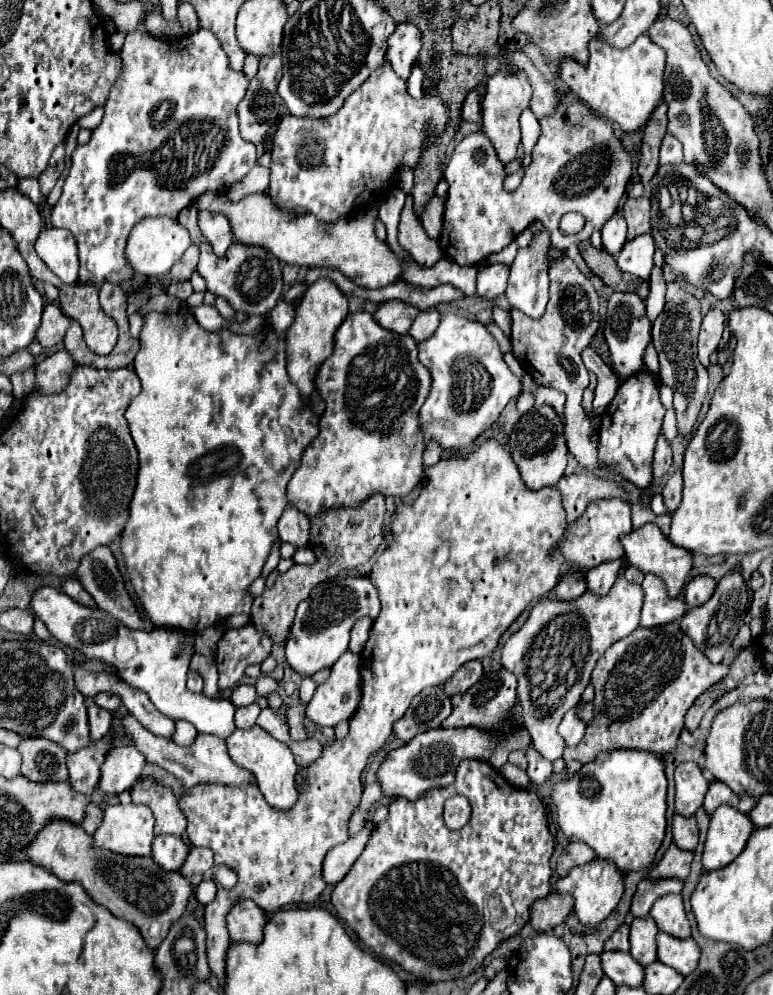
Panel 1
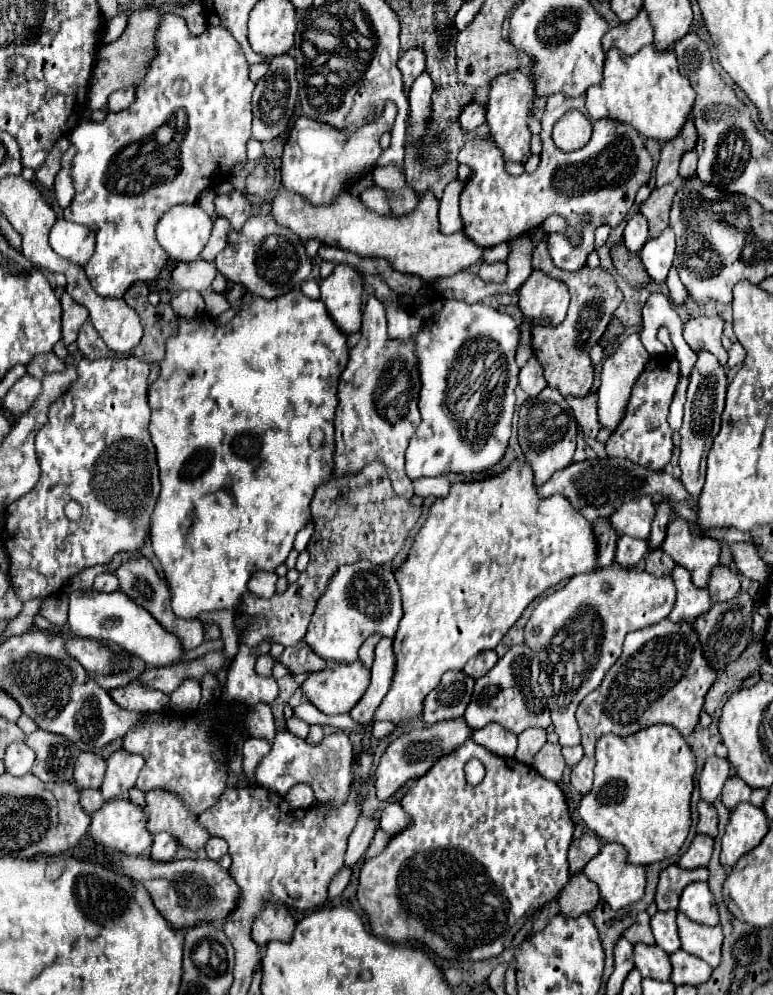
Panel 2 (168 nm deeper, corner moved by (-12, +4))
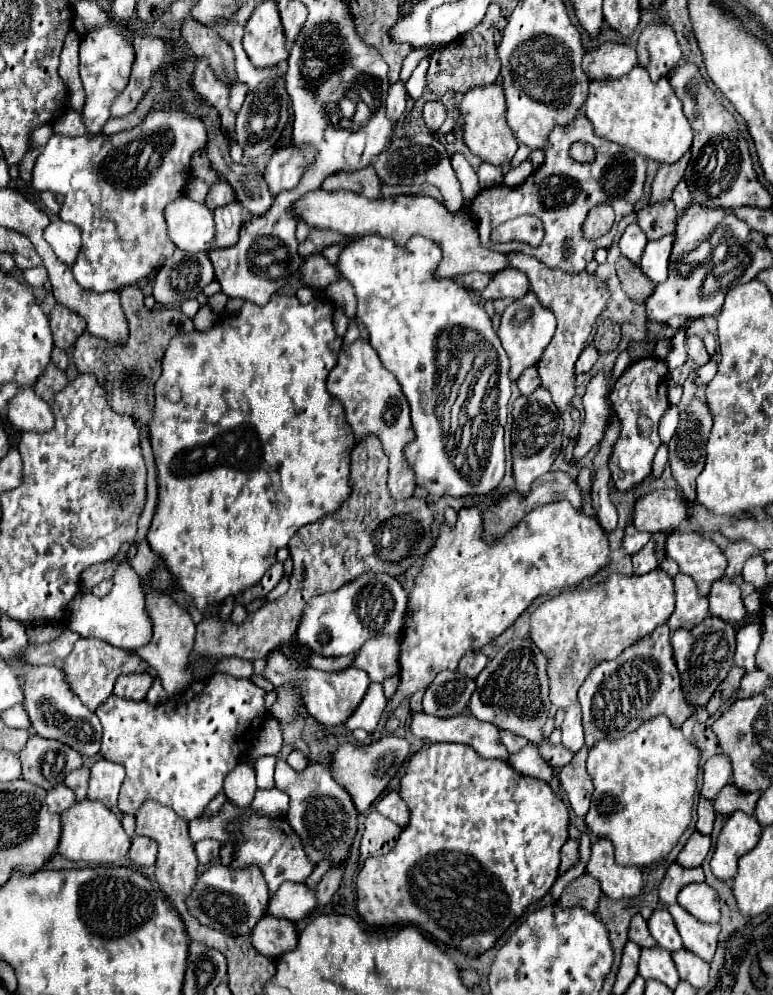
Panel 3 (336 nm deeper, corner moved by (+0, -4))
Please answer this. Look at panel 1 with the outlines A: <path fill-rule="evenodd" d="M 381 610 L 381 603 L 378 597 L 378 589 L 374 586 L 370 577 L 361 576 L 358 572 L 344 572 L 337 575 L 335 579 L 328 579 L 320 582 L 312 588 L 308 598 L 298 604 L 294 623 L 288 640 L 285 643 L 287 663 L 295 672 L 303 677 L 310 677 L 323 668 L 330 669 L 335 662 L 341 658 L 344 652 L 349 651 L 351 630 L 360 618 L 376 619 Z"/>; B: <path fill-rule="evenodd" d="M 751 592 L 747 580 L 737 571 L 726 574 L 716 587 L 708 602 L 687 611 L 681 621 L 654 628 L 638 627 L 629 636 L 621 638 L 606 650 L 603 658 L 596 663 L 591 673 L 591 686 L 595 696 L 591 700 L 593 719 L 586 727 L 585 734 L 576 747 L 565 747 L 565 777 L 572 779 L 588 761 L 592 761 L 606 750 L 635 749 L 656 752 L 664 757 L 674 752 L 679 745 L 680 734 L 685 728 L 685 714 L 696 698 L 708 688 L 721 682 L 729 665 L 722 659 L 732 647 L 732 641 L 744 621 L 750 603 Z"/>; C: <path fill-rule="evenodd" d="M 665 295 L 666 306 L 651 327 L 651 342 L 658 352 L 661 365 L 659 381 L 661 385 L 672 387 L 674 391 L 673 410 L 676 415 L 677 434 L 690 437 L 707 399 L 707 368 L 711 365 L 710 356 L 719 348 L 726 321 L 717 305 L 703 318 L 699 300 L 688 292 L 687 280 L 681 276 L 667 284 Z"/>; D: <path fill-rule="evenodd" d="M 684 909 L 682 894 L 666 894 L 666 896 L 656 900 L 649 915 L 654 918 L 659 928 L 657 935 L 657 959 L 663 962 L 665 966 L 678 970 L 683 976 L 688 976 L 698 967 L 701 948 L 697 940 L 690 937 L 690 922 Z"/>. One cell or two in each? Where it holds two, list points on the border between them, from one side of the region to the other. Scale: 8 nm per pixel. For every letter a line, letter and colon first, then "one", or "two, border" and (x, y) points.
A: one
B: two, border (679, 621), (679, 627), (709, 661), (712, 663), (722, 662)
C: two, border (703, 318), (696, 335), (696, 356), (706, 368)
D: two, border (659, 931), (663, 930), (675, 937), (689, 937)

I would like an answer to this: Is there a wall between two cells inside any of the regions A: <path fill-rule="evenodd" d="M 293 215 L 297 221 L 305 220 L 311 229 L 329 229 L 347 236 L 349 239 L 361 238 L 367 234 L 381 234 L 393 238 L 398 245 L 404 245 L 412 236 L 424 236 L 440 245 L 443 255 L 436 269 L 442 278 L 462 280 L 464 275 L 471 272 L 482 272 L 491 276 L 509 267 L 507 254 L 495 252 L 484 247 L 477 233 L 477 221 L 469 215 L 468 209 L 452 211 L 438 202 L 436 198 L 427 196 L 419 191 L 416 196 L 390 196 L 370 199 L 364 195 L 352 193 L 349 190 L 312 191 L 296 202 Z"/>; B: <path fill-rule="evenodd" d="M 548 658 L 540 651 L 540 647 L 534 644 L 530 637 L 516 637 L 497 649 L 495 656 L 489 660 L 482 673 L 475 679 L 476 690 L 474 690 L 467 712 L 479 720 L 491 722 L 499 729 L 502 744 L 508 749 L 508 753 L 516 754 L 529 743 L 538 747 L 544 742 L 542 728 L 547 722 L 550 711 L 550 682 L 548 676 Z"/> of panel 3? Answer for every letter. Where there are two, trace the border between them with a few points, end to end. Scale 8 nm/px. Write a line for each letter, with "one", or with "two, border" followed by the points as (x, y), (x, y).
A: one
B: two, border (499, 729), (508, 729), (513, 733), (523, 736), (529, 742)

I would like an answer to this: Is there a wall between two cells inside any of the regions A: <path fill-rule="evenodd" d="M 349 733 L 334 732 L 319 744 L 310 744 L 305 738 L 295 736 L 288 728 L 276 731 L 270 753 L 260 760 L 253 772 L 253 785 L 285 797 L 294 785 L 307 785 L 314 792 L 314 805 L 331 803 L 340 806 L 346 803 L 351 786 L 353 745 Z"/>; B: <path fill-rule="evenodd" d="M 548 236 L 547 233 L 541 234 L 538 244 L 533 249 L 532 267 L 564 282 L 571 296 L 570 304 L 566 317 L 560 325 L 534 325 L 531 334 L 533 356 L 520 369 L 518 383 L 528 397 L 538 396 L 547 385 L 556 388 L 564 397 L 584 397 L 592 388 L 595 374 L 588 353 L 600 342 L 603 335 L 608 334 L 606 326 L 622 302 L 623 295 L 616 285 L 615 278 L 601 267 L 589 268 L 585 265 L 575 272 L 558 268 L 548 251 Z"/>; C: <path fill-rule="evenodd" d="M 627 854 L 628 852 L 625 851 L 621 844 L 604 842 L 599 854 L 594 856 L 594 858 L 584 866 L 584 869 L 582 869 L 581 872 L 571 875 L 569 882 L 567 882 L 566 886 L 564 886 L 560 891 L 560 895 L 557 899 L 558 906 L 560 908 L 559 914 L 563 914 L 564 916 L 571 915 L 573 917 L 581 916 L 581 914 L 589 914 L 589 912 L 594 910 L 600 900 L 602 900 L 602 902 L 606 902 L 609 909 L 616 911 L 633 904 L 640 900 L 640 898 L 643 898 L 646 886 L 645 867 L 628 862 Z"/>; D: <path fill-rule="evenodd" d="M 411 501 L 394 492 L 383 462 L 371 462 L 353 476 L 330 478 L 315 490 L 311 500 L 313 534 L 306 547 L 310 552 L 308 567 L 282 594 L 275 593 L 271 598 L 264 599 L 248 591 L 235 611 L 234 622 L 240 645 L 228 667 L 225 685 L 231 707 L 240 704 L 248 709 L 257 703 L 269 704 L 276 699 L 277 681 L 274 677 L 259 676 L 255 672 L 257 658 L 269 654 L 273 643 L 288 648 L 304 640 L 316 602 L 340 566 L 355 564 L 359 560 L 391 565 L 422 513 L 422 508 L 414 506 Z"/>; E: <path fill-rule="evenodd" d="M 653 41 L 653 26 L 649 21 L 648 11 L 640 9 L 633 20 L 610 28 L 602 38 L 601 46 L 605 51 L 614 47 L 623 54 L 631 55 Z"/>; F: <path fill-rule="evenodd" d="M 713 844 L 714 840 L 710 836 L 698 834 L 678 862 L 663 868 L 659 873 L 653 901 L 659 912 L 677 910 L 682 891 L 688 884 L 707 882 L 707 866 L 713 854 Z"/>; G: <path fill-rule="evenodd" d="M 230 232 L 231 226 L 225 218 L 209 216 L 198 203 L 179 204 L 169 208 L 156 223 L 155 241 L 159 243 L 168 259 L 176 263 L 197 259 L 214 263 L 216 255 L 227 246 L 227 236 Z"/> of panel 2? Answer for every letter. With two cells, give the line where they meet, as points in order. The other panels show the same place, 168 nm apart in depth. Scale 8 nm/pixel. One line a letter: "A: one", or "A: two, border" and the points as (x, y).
A: one
B: two, border (533, 355), (541, 366), (547, 384)
C: two, border (581, 872), (598, 888), (601, 899)
D: two, border (272, 643), (267, 638), (264, 638), (252, 646), (240, 644)
E: one
F: two, border (676, 865), (683, 869), (694, 867), (706, 868)
G: two, border (214, 217), (209, 237), (197, 255), (198, 258)

